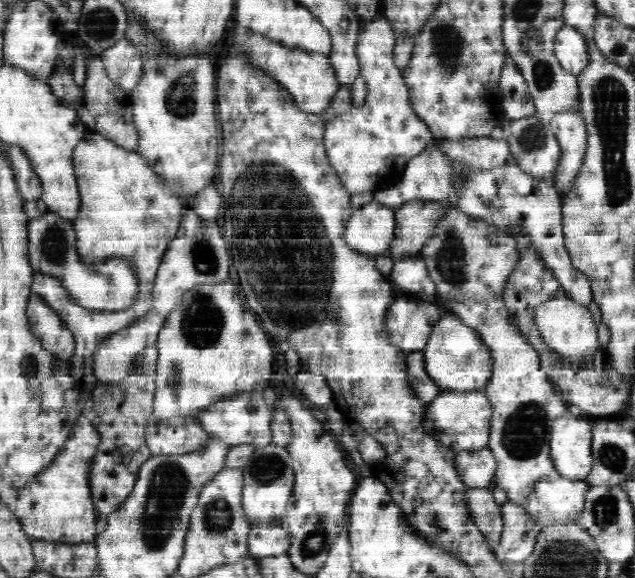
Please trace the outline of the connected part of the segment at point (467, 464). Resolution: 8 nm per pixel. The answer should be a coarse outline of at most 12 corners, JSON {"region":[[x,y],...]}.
{"region":[[489,447],[452,450],[459,480],[491,488],[496,456]]}

